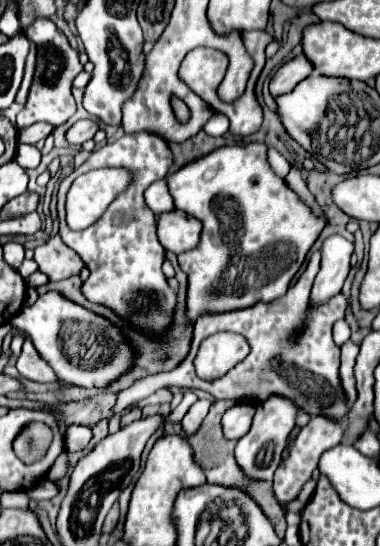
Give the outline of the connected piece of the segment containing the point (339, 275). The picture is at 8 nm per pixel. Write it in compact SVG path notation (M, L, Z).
M331 234L325 238L321 248L321 270L315 278L313 290L311 290L311 302L313 308L325 304L333 296L341 292L341 286L349 272L349 260L353 254L353 242L345 240L339 234Z

